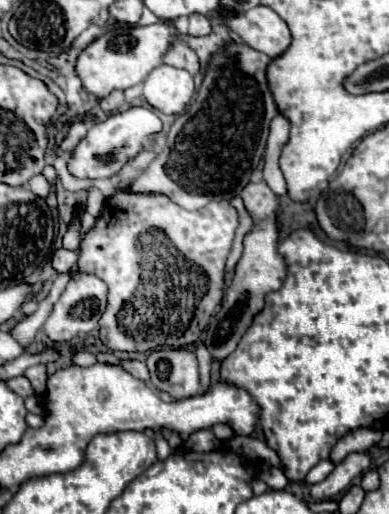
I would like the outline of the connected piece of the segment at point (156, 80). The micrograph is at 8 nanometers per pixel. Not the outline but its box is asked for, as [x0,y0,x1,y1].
[143,64,193,114]

